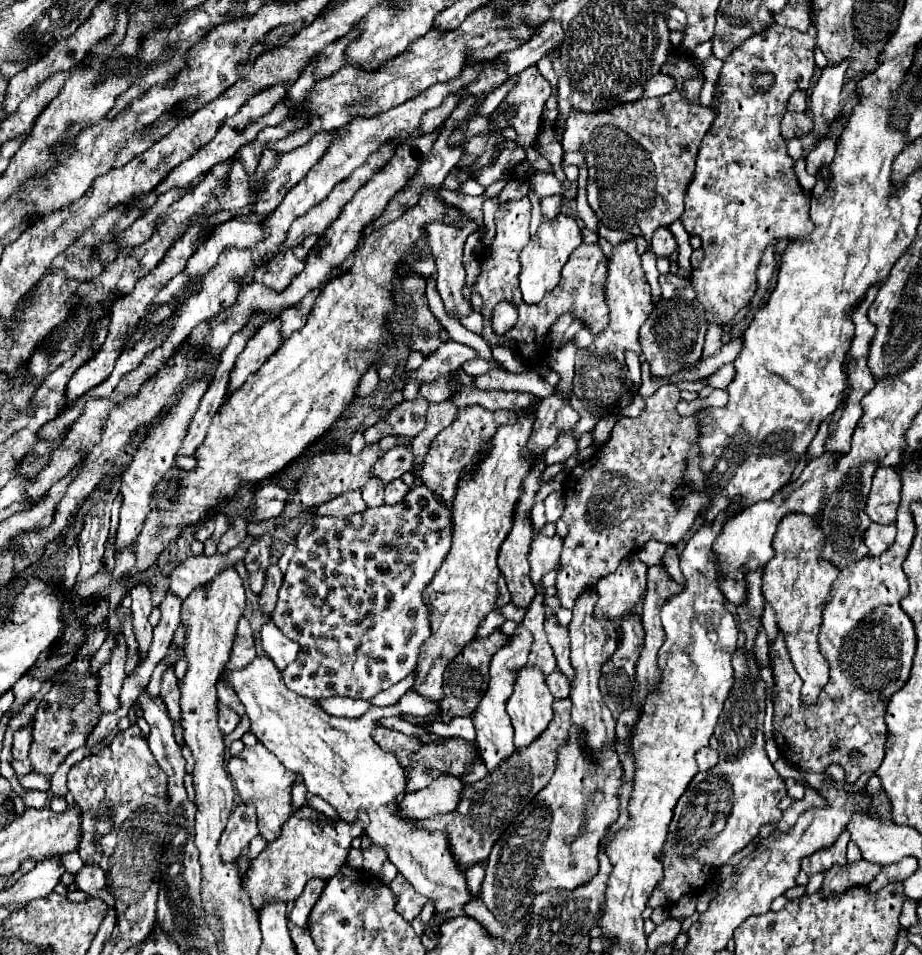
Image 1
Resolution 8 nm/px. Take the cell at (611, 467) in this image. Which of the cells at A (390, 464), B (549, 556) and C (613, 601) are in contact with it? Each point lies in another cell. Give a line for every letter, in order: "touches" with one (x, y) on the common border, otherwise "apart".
A: apart
B: touches (561, 553)
C: touches (616, 568)

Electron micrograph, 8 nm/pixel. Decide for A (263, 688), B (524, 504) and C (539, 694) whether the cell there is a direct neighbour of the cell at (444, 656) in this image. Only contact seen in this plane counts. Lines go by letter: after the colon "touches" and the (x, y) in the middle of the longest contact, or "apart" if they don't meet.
A: touches (423, 697)
B: touches (512, 516)
C: apart

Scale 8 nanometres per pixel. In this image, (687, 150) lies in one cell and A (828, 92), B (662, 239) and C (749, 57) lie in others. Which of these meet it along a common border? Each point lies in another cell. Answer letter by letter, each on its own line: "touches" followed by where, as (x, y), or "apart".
A: apart
B: touches (654, 231)
C: touches (695, 163)

